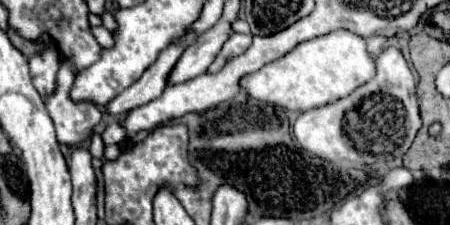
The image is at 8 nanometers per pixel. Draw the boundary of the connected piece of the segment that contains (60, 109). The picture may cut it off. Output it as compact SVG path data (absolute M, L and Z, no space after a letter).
M64 58L58 72L58 90L48 96L46 108L56 126L56 138L60 144L70 148L86 144L94 134L94 128L100 124L102 112L92 104L76 104L70 100L68 92L74 82L72 60Z

